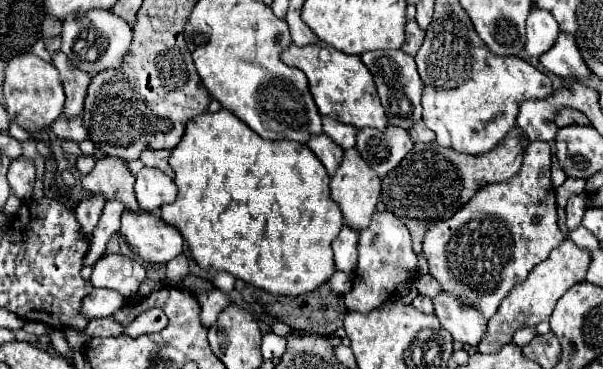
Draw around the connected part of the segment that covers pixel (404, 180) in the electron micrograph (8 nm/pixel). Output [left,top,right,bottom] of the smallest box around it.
[383,127,527,253]

